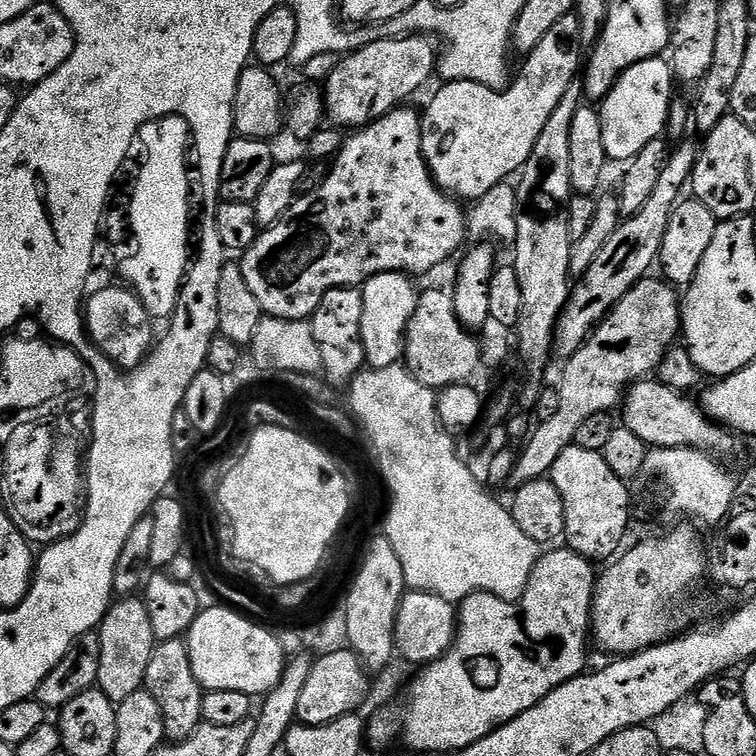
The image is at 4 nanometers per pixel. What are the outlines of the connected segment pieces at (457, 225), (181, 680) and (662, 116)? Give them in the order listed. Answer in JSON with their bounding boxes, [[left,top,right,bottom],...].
[[242,106,465,320],[144,639,205,741],[598,56,674,162]]

